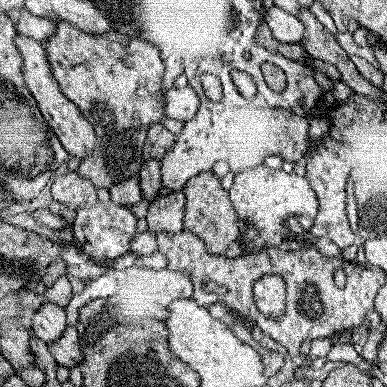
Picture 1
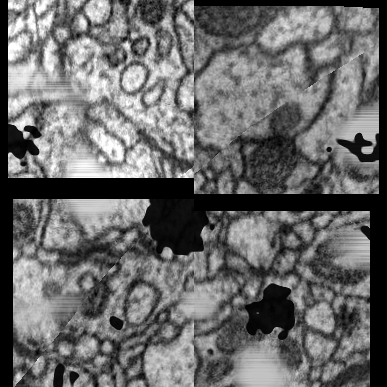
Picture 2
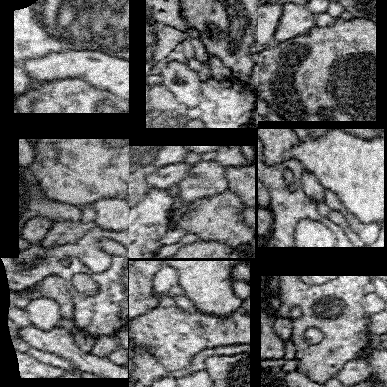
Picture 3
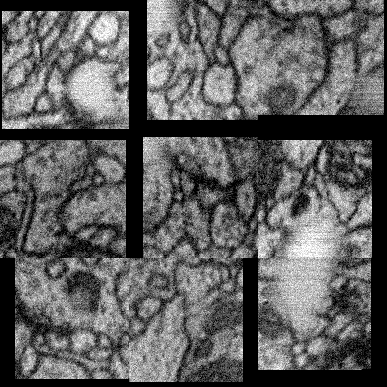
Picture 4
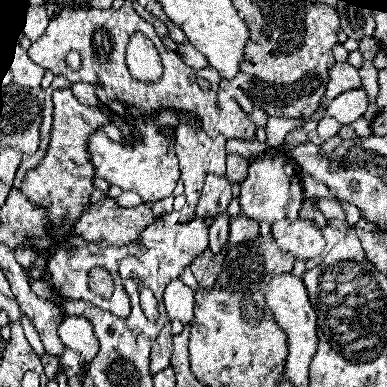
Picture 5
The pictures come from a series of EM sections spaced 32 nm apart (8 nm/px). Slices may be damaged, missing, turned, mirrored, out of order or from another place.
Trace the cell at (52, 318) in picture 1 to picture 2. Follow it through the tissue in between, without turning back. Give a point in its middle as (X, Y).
(321, 318)

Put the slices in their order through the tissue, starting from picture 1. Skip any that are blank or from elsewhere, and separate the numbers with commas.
1, 5, 3, 4, 2

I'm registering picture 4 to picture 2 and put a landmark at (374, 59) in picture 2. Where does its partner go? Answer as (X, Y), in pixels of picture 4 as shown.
(369, 54)

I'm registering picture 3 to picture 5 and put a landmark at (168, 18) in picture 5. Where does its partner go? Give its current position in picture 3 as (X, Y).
(347, 209)

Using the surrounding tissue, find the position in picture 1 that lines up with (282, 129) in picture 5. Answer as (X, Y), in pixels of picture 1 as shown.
(103, 283)

